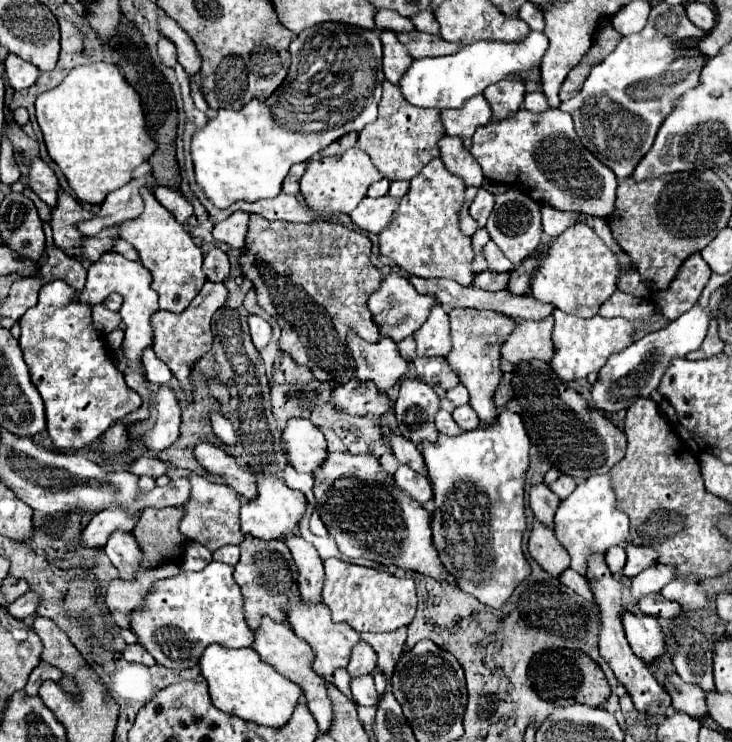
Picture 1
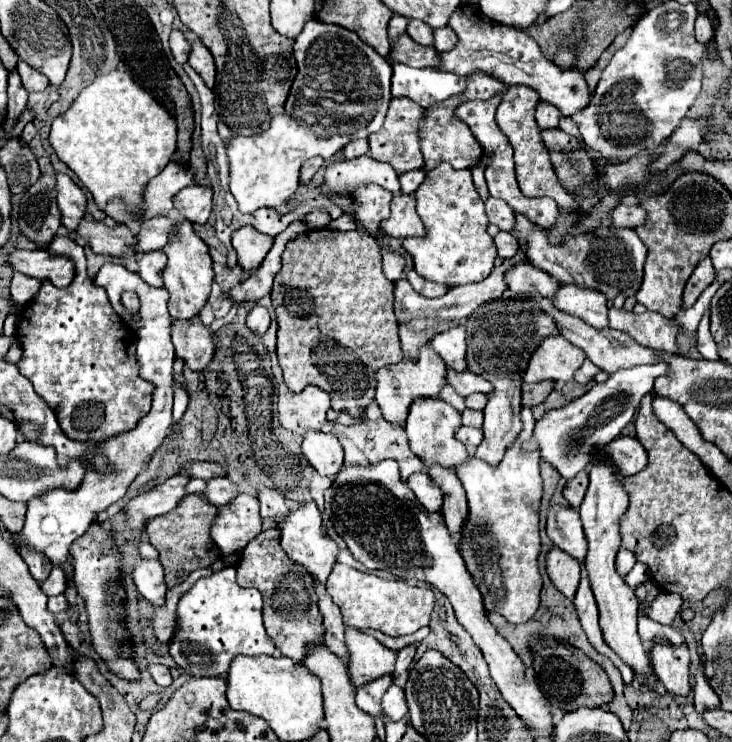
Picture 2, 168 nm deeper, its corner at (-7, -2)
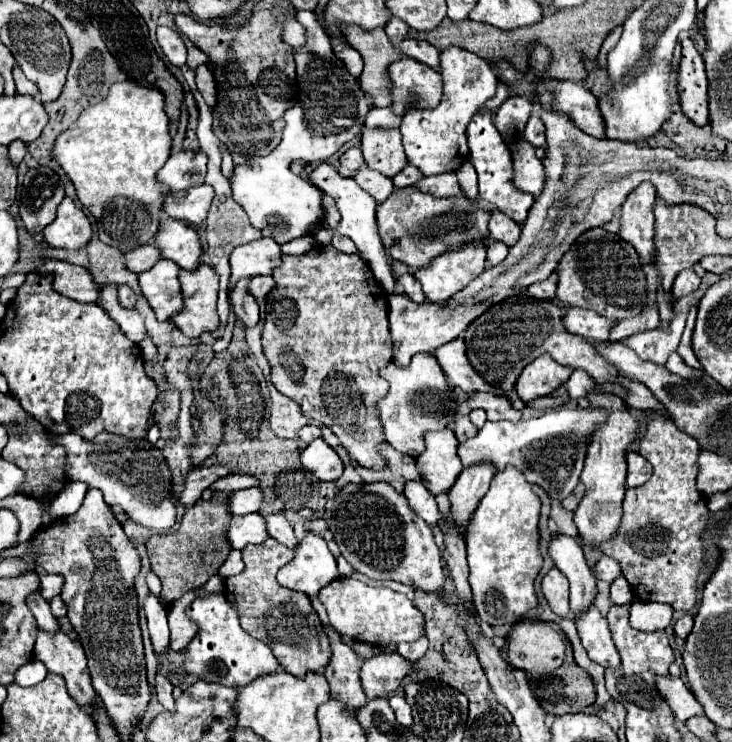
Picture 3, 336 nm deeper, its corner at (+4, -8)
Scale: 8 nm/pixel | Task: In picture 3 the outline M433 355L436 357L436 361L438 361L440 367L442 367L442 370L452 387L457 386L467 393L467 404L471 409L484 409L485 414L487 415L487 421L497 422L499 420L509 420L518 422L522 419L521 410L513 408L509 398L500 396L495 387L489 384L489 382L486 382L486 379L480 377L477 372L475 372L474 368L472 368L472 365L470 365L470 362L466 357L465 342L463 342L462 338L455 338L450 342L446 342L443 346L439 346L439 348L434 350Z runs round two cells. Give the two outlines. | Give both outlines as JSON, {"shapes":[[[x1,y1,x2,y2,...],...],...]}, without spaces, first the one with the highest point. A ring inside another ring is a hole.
{"shapes":[[[455,338,443,346,439,346,434,350,433,355,452,387,457,386,466,393,475,393,475,391,497,392,495,387,480,377,470,365,466,357,465,342,462,338]],[[475,391,475,393,467,393,467,397,467,404,471,409,481,408,485,410,487,421,509,420,518,422,522,419,521,410,513,408,511,400,500,396,498,392]]]}

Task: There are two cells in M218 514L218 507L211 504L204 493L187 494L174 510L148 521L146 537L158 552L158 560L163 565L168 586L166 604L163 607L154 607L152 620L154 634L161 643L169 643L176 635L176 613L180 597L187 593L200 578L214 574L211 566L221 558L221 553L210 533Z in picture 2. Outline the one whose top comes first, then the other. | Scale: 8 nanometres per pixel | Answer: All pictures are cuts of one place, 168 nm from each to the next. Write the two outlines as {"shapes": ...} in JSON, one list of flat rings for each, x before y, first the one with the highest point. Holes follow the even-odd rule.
{"shapes":[[[204,493,187,494,174,510,148,521,146,537,158,552,168,589,182,584,193,571,210,568,221,558,220,548,210,534,218,514,218,507,211,504]],[[210,568,193,571,187,580,182,584,168,589,166,593,166,604,163,607,154,607,154,619,152,628,157,640,161,643,169,643,176,635,177,605,180,597,187,593,200,578,212,576,213,570]]]}

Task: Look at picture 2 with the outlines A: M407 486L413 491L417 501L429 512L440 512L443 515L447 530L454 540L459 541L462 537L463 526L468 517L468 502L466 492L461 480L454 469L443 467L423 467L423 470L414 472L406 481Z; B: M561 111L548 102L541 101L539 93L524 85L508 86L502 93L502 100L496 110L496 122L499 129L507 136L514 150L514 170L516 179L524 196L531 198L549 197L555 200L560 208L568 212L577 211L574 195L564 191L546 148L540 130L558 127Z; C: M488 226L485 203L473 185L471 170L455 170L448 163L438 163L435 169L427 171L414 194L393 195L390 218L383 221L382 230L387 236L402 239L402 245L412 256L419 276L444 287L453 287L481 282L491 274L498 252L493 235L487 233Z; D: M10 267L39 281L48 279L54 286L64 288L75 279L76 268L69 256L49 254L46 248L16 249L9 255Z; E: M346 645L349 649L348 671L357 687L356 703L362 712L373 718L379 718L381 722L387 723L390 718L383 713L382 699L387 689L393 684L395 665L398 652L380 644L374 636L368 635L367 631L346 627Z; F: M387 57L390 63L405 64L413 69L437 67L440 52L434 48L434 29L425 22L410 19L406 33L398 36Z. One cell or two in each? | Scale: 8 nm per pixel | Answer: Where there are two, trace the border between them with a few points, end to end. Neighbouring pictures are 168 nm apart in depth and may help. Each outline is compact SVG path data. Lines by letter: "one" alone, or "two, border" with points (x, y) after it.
A: two, border (427, 468), (430, 477), (443, 495), (440, 511)
B: two, border (540, 100), (535, 108), (535, 120), (540, 129)
C: two, border (414, 194), (415, 208), (424, 226), (425, 234), (423, 236), (412, 236), (402, 239)
D: one
E: two, border (391, 675), (385, 674), (380, 678), (373, 679), (357, 687)
F: two, border (407, 32), (417, 43), (433, 47)

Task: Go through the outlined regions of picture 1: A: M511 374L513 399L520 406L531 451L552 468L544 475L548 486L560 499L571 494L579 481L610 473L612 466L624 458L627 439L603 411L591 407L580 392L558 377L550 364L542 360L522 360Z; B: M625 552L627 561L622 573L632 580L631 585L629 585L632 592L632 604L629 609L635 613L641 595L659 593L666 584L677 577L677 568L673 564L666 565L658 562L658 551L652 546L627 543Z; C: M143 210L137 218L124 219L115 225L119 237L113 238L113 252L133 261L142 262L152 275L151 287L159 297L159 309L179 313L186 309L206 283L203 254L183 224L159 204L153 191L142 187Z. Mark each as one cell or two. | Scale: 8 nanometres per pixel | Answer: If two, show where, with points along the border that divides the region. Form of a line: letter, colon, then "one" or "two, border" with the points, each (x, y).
A: two, border (552, 467), (556, 467), (577, 482)
B: two, border (657, 561), (645, 567), (631, 578)
C: two, border (118, 237), (127, 241), (136, 250), (139, 260)

